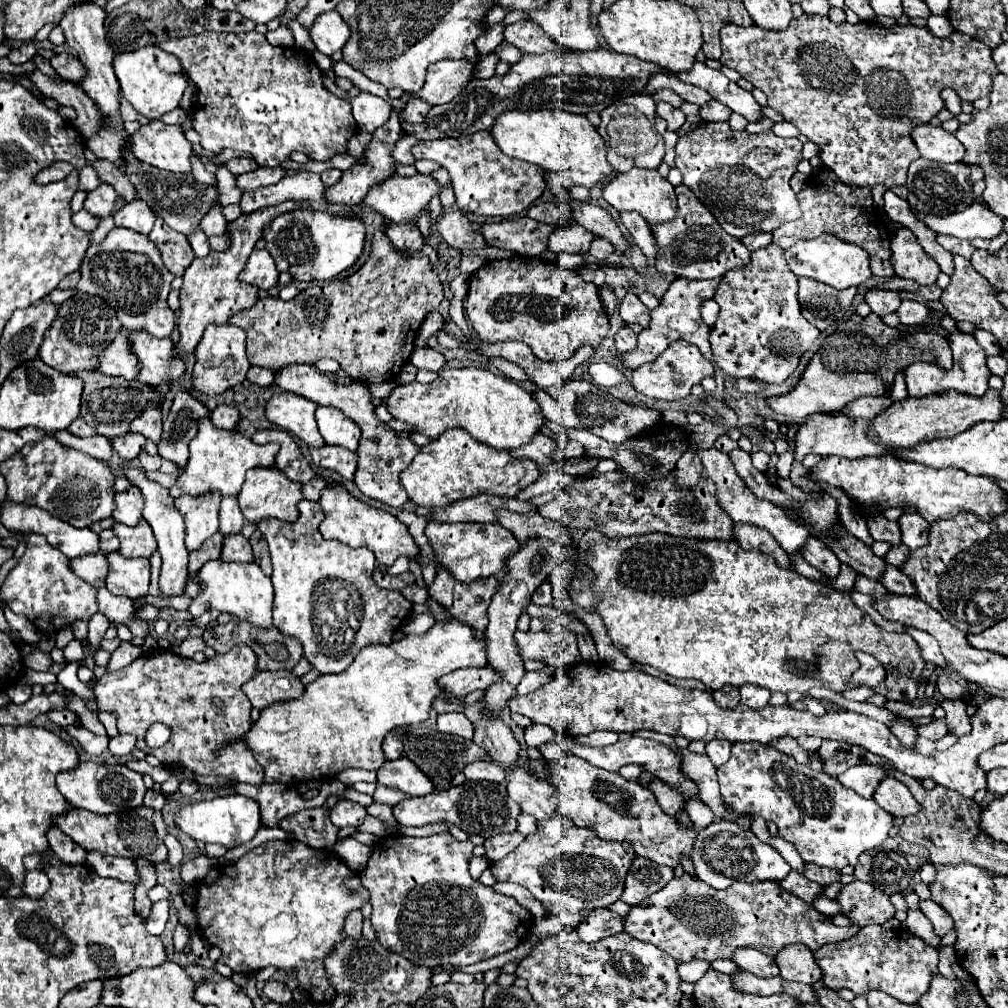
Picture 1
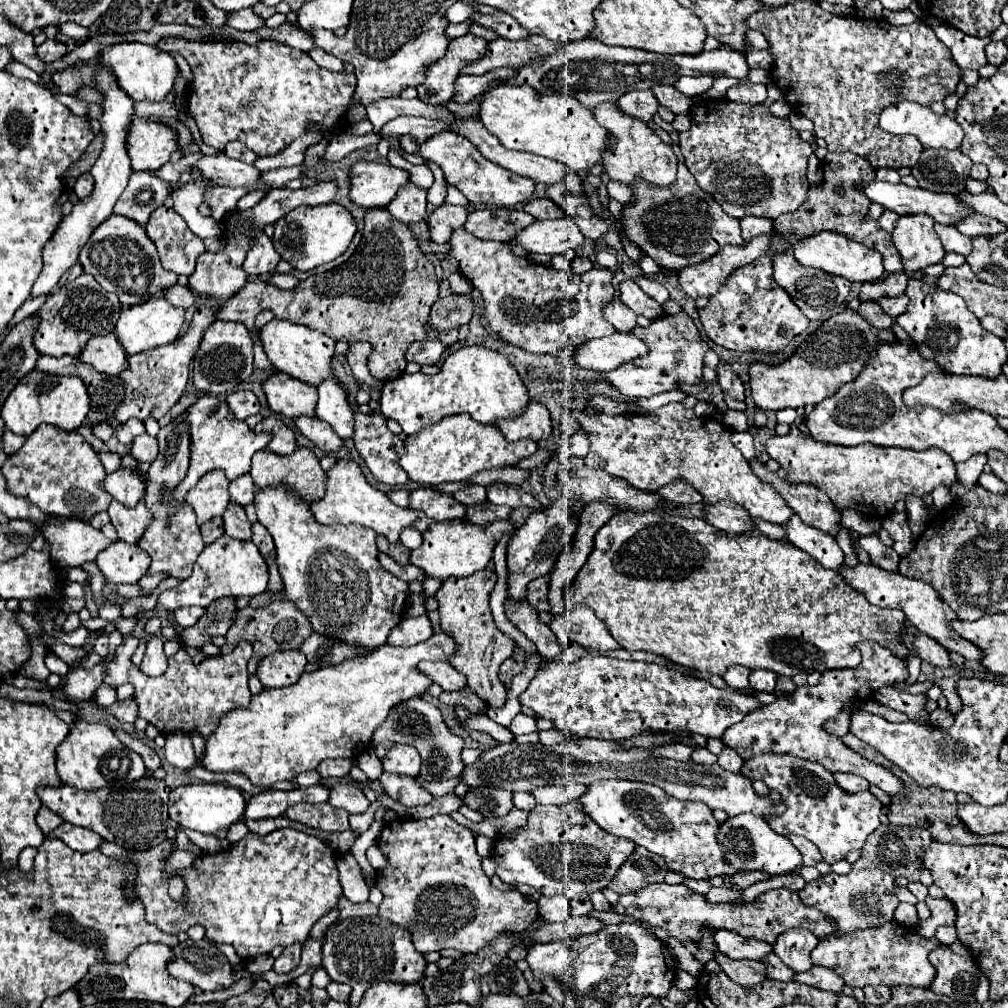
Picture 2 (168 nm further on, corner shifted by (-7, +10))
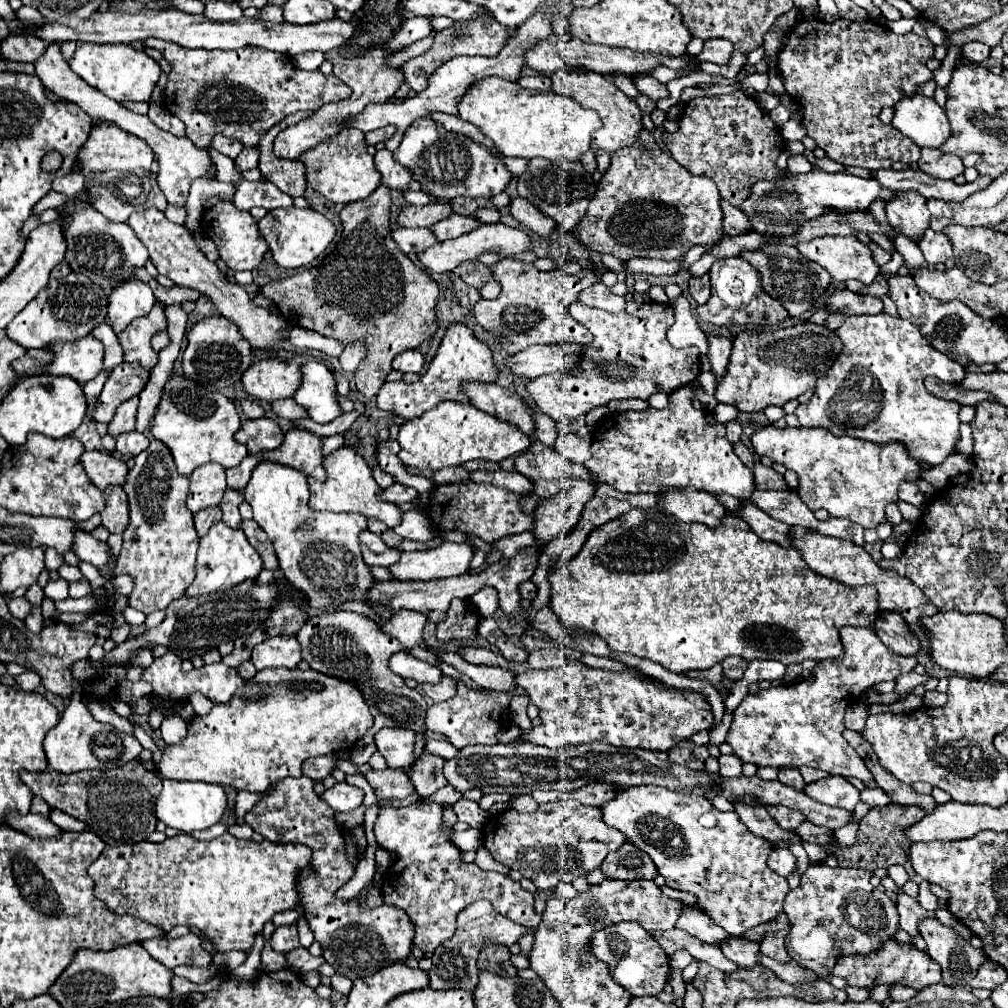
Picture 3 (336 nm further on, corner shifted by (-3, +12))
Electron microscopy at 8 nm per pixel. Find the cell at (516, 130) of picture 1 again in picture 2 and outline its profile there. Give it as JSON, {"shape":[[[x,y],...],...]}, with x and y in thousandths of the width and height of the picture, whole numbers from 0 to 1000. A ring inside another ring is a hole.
{"shape":[[[496,84],[484,90],[476,106],[476,120],[502,148],[526,150],[558,160],[569,172],[577,172],[595,162],[603,142],[603,130],[593,124],[587,110],[579,108],[573,98],[560,94],[536,96],[522,84]]]}

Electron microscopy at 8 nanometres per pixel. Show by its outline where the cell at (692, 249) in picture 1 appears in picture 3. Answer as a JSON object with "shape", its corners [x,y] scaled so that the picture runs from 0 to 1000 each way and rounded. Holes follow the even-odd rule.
{"shape":[[[637,128],[635,138],[639,146],[623,146],[613,148],[607,154],[605,166],[599,170],[591,193],[587,195],[583,209],[577,219],[563,231],[573,237],[579,245],[593,251],[603,251],[617,261],[629,255],[649,255],[649,257],[675,257],[688,243],[708,243],[714,239],[716,231],[716,207],[714,207],[714,191],[708,180],[702,176],[687,174],[683,168],[673,164],[665,154],[661,154],[647,132]]]}

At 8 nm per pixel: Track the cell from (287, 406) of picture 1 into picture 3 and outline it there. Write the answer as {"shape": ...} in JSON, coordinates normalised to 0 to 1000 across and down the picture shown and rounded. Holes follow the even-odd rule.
{"shape":[[[266,354],[250,360],[240,372],[240,384],[254,396],[274,398],[292,392],[296,384],[296,366],[292,358],[280,358],[276,354]]]}

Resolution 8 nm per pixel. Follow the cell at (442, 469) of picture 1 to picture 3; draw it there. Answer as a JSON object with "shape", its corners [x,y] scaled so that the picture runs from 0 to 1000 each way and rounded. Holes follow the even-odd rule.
{"shape":[[[438,398],[433,406],[411,414],[409,418],[401,418],[397,422],[395,439],[399,443],[397,455],[403,463],[413,463],[417,467],[435,467],[438,463],[458,461],[466,455],[482,455],[496,459],[502,453],[520,449],[526,443],[526,434],[520,432],[512,422],[494,418],[490,412],[482,412],[466,400]]]}

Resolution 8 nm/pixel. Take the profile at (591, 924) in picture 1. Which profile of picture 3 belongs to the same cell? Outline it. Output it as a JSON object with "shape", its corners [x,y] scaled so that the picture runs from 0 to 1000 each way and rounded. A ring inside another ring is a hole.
{"shape":[[[472,894],[470,898],[462,900],[454,908],[454,922],[452,926],[442,932],[431,945],[429,945],[429,959],[427,959],[427,979],[429,981],[464,981],[468,983],[474,975],[474,945],[478,939],[486,936],[496,936],[502,934],[504,938],[510,938],[524,922],[518,918],[510,918],[504,910],[498,910],[496,906],[490,904],[490,900],[484,894]]]}

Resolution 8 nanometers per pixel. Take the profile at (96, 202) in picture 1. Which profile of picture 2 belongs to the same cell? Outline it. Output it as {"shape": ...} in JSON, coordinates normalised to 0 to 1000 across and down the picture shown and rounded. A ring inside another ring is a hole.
{"shape":[[[83,172],[81,176],[77,176],[77,178],[75,178],[73,191],[75,191],[75,195],[77,195],[77,197],[87,195],[87,193],[91,191],[91,188],[93,188],[93,176],[91,176],[89,172]]]}

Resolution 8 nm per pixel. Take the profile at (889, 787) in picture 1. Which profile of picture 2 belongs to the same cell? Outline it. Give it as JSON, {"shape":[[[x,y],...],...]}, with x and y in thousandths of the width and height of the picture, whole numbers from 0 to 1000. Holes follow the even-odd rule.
{"shape":[[[857,636],[851,640],[855,646],[855,658],[849,664],[827,664],[827,666],[817,666],[815,674],[810,682],[792,682],[784,689],[772,691],[768,697],[758,699],[756,705],[748,705],[748,709],[740,709],[736,717],[730,717],[720,725],[716,735],[724,739],[736,753],[744,753],[754,747],[784,747],[792,749],[796,753],[808,755],[817,759],[821,765],[837,765],[837,767],[847,767],[857,773],[861,773],[865,779],[871,779],[875,785],[879,785],[883,791],[897,789],[899,779],[895,773],[891,773],[883,763],[865,757],[845,743],[839,743],[839,739],[825,729],[819,729],[815,725],[815,717],[829,707],[833,707],[835,699],[839,695],[849,695],[863,693],[873,682],[883,680],[887,676],[899,676],[901,674],[901,662],[899,656],[893,656],[887,652],[879,642],[867,638],[867,636]]]}

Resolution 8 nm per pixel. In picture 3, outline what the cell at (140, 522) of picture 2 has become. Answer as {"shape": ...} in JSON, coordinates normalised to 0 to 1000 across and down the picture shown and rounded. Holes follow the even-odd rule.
{"shape":[[[107,481],[103,485],[103,495],[105,495],[105,503],[99,509],[101,521],[109,529],[123,529],[127,521],[127,497],[123,485],[117,481]]]}

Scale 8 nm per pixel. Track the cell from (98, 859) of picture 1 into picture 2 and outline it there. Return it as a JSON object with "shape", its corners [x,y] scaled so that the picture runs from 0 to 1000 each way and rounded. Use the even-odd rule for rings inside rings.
{"shape":[[[69,816],[60,818],[60,820],[54,822],[52,826],[48,826],[48,830],[58,830],[58,832],[62,832],[67,840],[71,840],[73,844],[79,844],[79,846],[95,844],[95,842],[99,842],[101,836],[103,836],[103,832],[101,832],[99,828],[95,828],[93,824],[83,822],[83,820],[75,820],[75,818],[69,818]]]}

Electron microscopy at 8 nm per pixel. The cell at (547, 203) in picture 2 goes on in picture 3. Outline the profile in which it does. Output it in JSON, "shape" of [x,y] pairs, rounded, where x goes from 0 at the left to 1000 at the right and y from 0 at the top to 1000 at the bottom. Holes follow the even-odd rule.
{"shape":[[[512,195],[506,201],[506,211],[516,223],[524,225],[528,231],[536,235],[544,235],[552,227],[552,221],[546,219],[546,215],[542,215],[536,207],[532,207],[528,201],[524,201],[518,195]]]}

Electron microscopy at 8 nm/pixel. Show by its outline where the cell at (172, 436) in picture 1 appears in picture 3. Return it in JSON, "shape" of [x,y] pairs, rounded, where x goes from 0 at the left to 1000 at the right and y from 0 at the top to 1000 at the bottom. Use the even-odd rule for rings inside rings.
{"shape":[[[151,436],[147,445],[137,449],[133,457],[121,481],[129,499],[129,519],[123,527],[117,561],[108,571],[112,574],[115,570],[129,570],[133,574],[129,602],[149,610],[179,594],[188,582],[188,576],[192,576],[196,529],[190,509],[185,503],[187,473],[179,473],[165,441]]]}

